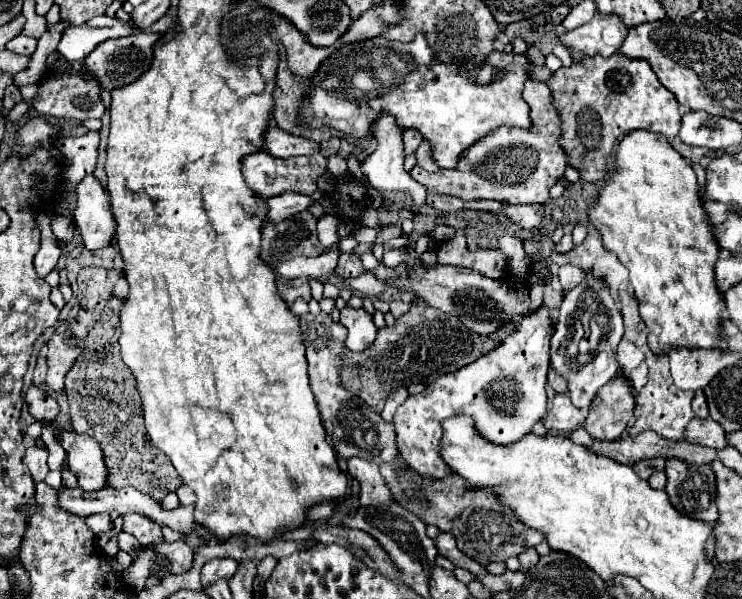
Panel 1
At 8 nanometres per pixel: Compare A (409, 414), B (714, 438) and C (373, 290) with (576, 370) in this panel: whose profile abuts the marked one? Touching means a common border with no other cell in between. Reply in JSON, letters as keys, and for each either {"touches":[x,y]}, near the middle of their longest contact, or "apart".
{"A":{"touches":[550,346]},"B":"apart","C":"apart"}

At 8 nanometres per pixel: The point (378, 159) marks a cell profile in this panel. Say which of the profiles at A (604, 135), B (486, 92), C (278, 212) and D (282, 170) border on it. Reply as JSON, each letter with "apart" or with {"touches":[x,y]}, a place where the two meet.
{"A":"apart","B":{"touches":[392,119]},"C":"apart","D":"apart"}

